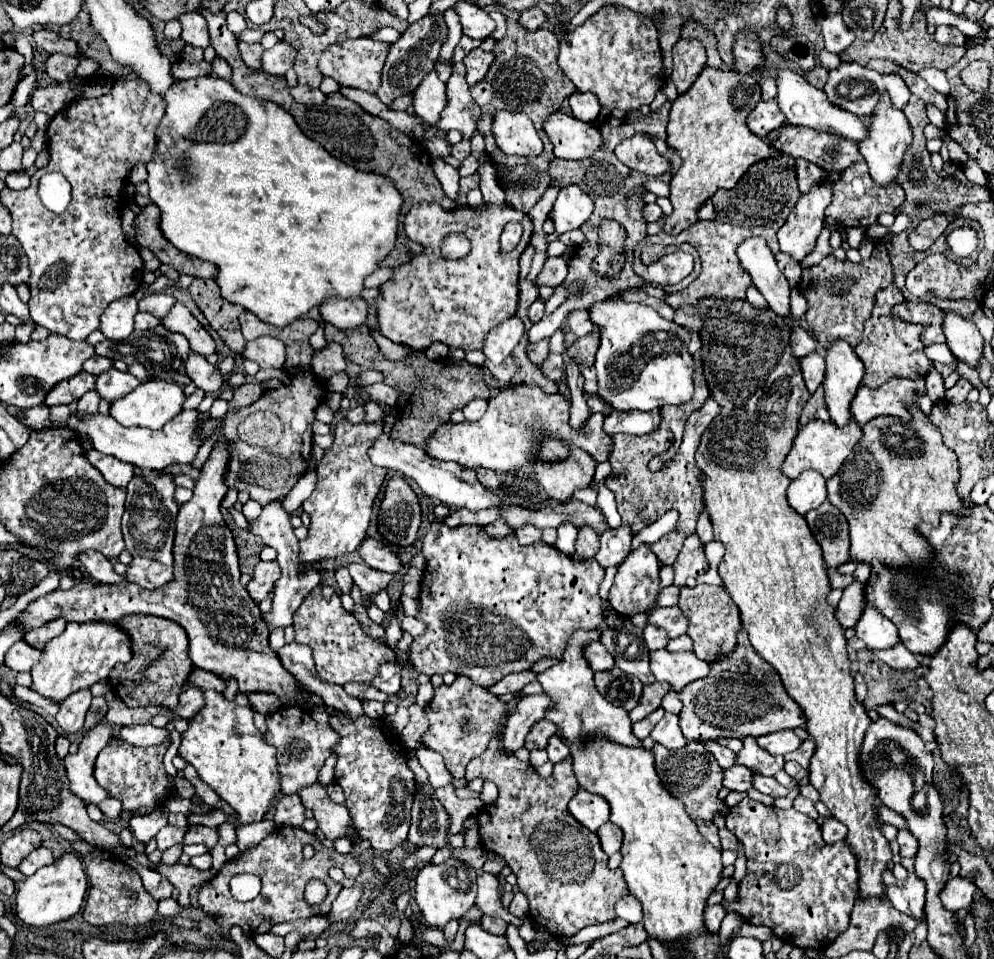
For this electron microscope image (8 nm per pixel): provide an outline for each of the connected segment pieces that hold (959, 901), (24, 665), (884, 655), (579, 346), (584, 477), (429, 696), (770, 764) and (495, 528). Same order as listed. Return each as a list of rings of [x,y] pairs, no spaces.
[[[975,874],[951,878],[947,882],[947,888],[941,892],[941,902],[947,910],[963,910],[971,904],[975,890]]]
[[[23,640],[15,642],[7,654],[5,654],[5,666],[13,672],[29,672],[33,664],[37,664],[41,658],[41,652],[37,648],[31,648]]]
[[[901,642],[889,650],[875,650],[875,654],[893,670],[915,670],[919,666],[917,656],[913,656]]]
[[[595,328],[589,336],[577,338],[577,340],[567,348],[567,354],[569,354],[573,360],[577,360],[581,366],[591,368],[591,366],[593,366],[593,360],[595,360],[597,346],[599,346],[599,330]]]
[[[573,448],[573,452],[569,452],[569,460],[557,460],[557,464],[537,462],[533,470],[549,498],[567,502],[575,490],[589,488],[595,474],[595,460],[581,448]]]
[[[431,682],[422,684],[419,686],[417,692],[416,703],[424,708],[433,699],[433,697],[434,697],[434,687],[431,684]]]
[[[743,738],[743,748],[739,750],[739,764],[749,766],[751,772],[773,776],[783,768],[783,756],[775,756],[761,750],[755,738]]]
[[[497,520],[497,522],[489,524],[485,530],[487,530],[491,536],[495,536],[495,538],[505,538],[505,536],[511,536],[511,534],[513,534],[513,530],[509,528],[509,524],[505,524],[505,520]]]

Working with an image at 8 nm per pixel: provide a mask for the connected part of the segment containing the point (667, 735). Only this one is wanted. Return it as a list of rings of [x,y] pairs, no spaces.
[[[673,714],[663,716],[663,720],[653,728],[651,738],[669,750],[679,750],[687,744],[687,740],[679,728],[679,716],[673,716]]]

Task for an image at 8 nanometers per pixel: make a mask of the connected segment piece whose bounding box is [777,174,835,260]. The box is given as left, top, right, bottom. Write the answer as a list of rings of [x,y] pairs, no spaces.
[[[825,176],[825,184],[817,184],[807,194],[801,194],[785,224],[779,228],[777,238],[783,252],[797,260],[803,260],[815,246],[819,232],[823,230],[825,208],[833,198],[833,176]]]

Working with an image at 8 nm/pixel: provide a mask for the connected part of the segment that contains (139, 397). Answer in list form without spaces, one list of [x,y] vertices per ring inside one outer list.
[[[151,380],[145,384],[139,384],[133,392],[129,392],[123,398],[117,398],[111,402],[109,414],[121,424],[121,426],[145,426],[151,430],[163,428],[173,416],[181,412],[181,404],[185,400],[183,388],[165,380]]]

